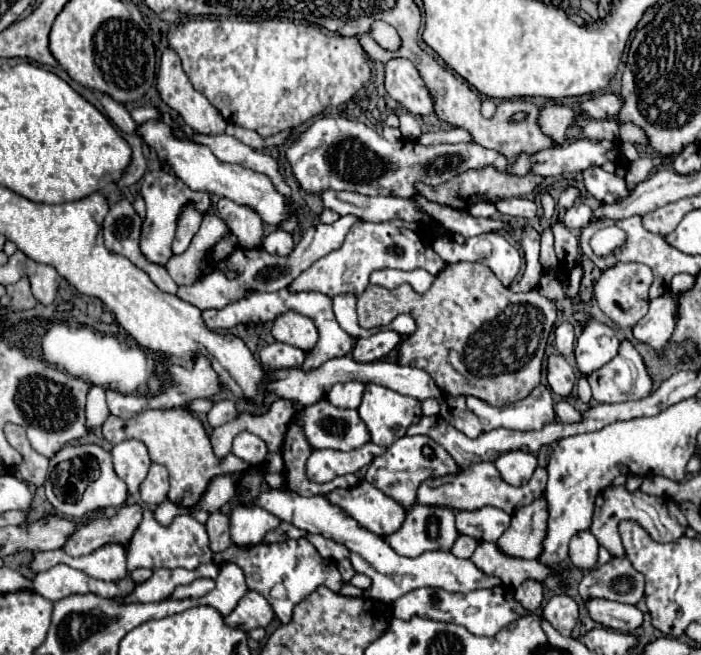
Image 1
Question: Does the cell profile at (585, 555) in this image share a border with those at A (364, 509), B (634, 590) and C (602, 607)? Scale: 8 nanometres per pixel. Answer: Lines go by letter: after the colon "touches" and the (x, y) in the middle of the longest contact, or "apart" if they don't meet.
A: apart
B: touches (590, 569)
C: apart

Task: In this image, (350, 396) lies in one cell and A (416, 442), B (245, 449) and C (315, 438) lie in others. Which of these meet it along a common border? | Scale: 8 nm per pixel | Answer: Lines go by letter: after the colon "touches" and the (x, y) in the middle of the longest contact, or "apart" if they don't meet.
A: apart
B: apart
C: touches (338, 407)

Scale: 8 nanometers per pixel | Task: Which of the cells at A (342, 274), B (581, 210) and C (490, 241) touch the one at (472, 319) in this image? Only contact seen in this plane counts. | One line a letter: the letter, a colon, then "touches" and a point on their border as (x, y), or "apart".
A: touches (441, 269)
B: apart
C: touches (484, 265)

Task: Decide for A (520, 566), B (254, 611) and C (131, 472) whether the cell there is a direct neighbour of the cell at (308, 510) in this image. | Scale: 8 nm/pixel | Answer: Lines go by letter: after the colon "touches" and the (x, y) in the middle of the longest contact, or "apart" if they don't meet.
A: touches (486, 573)
B: apart
C: apart

